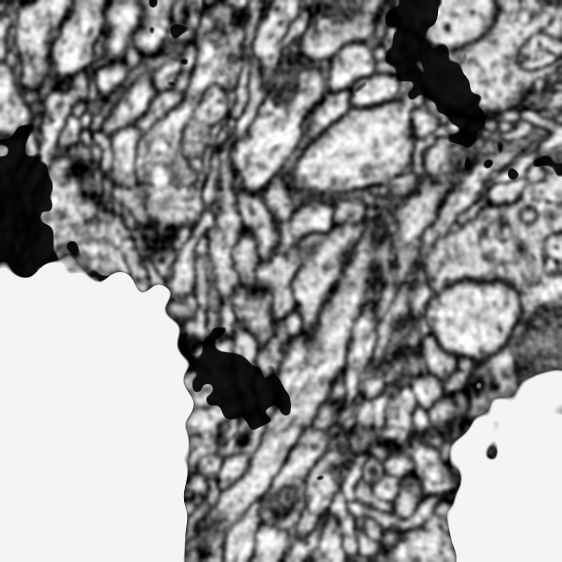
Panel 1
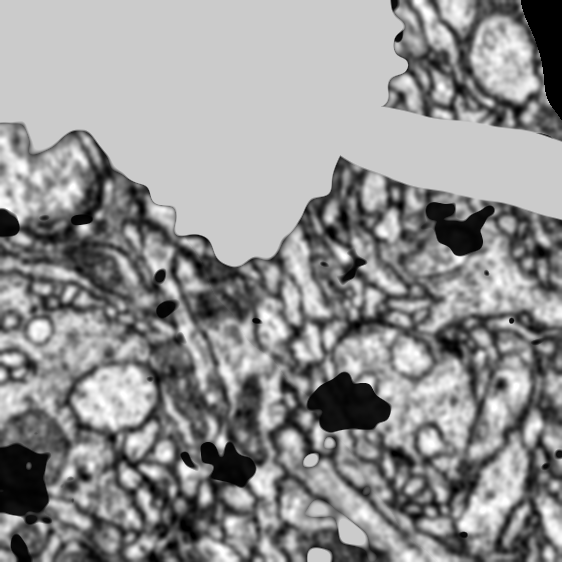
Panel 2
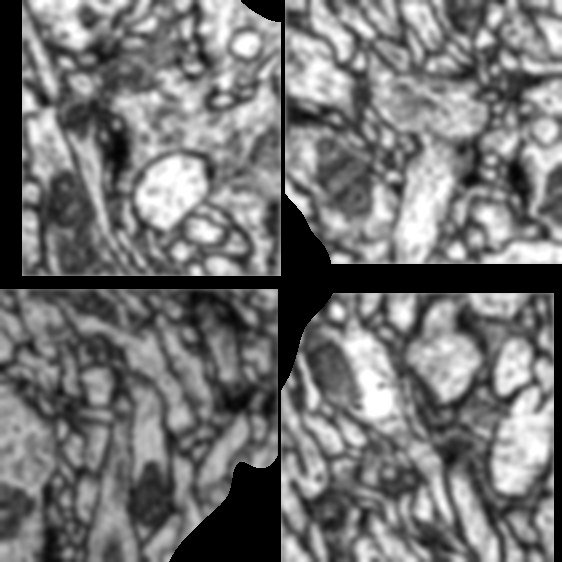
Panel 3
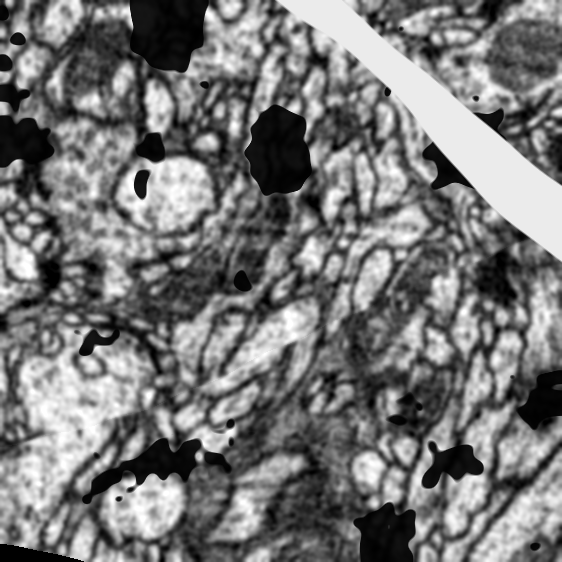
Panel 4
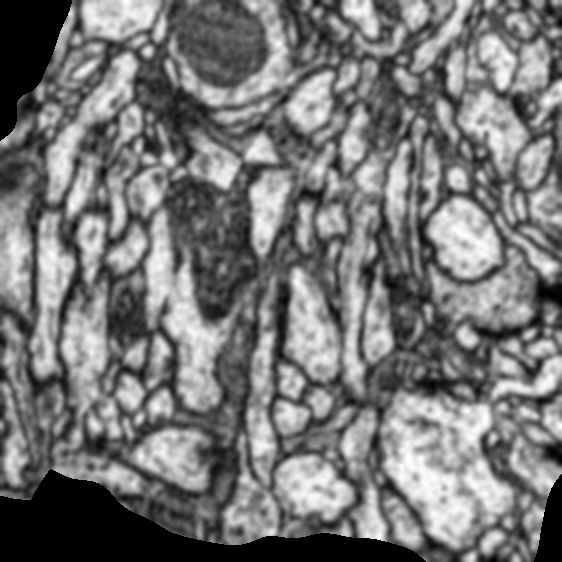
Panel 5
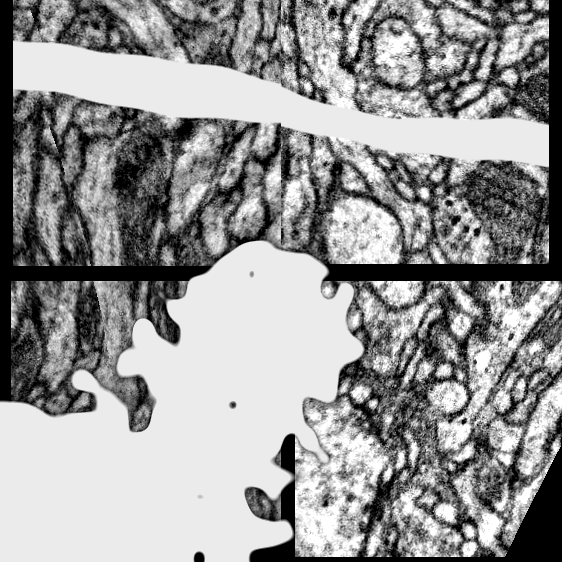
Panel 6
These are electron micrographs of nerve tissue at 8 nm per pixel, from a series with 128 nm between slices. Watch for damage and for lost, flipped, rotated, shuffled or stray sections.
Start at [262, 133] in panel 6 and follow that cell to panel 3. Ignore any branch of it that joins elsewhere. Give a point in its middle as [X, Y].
[41, 318]

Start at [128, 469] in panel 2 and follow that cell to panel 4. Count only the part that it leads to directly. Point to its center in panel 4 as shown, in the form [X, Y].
[229, 49]

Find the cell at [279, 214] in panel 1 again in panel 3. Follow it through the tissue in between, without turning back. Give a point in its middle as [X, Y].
[517, 520]

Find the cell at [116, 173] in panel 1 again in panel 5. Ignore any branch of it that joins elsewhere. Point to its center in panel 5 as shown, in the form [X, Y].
[147, 189]

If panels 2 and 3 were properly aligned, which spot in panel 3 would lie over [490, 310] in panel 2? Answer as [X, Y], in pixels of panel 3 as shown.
[464, 167]

